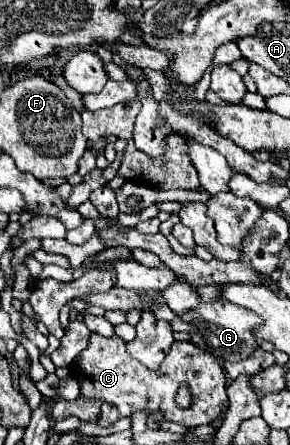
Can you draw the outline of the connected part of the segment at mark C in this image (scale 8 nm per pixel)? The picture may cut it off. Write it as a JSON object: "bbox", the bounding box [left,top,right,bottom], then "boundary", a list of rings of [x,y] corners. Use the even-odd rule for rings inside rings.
{"bbox":[72,334,228,428],"boundary":[[[92,334],[88,348],[82,350],[80,356],[72,362],[72,376],[78,380],[84,398],[102,400],[102,412],[96,424],[106,428],[112,426],[116,420],[134,414],[136,410],[146,410],[148,414],[160,410],[166,420],[178,422],[182,426],[214,424],[222,418],[226,410],[224,404],[228,402],[226,372],[220,360],[200,350],[192,342],[174,342],[160,368],[148,370],[128,356],[126,342],[120,336],[104,338],[100,334]],[[182,384],[190,388],[192,404],[188,408],[176,406],[176,394]]]}

